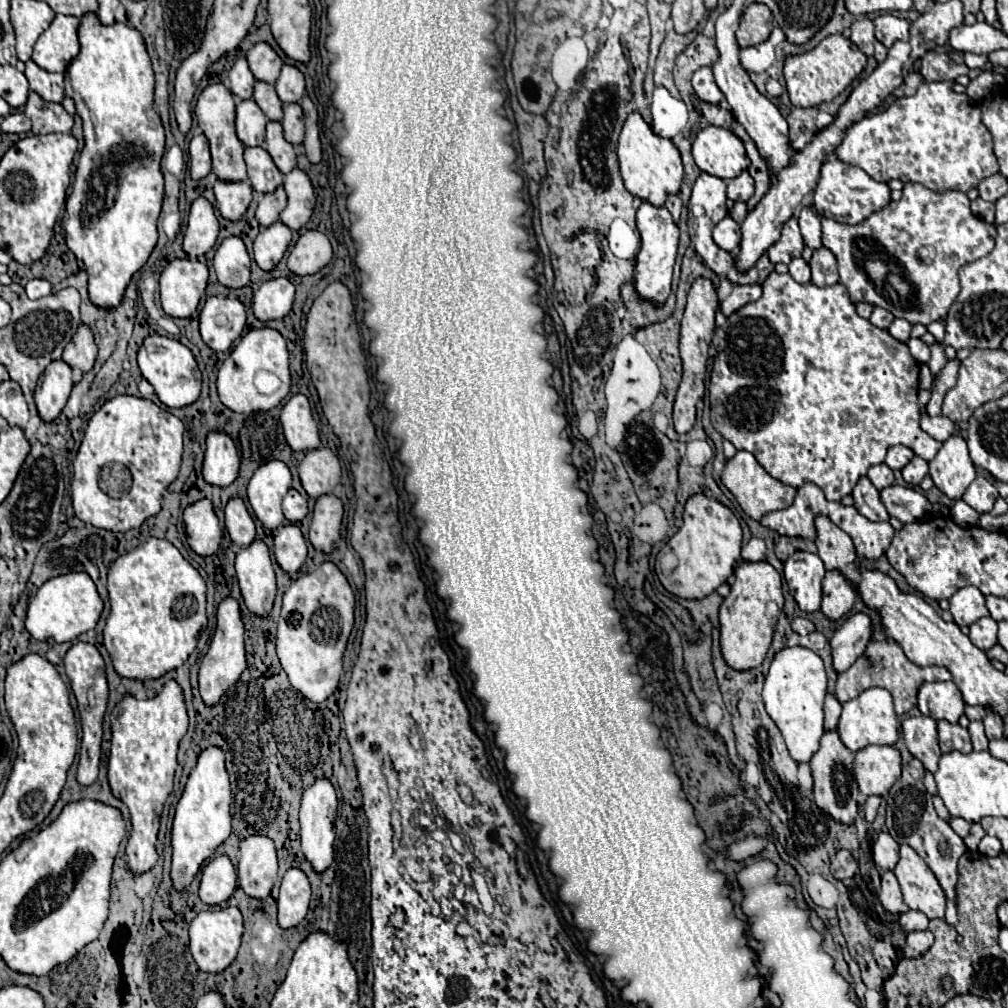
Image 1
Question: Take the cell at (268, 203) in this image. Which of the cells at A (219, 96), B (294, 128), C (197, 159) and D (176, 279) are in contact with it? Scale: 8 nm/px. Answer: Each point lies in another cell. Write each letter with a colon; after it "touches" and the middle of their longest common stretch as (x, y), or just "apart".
A: apart
B: apart
C: apart
D: apart

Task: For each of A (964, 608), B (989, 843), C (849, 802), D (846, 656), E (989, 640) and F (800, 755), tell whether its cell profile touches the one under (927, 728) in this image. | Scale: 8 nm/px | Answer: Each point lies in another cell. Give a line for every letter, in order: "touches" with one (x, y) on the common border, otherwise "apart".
A: apart
B: apart
C: apart
D: apart
E: apart
F: apart

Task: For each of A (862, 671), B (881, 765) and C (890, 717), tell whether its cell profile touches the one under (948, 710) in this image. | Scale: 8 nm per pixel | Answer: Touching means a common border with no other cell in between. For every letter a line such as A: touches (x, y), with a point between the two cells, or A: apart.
A: touches (929, 681)
B: apart
C: apart

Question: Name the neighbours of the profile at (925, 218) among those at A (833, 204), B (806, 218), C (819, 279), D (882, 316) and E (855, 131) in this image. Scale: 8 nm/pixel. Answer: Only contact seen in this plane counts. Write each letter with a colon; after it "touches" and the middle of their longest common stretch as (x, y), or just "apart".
A: touches (858, 222)
B: touches (820, 231)
C: touches (835, 258)
D: touches (887, 309)
E: touches (935, 190)

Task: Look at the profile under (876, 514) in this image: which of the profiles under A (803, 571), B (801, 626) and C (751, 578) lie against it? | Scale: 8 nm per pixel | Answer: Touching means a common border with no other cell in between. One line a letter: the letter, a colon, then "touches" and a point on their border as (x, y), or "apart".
A: apart
B: apart
C: apart

